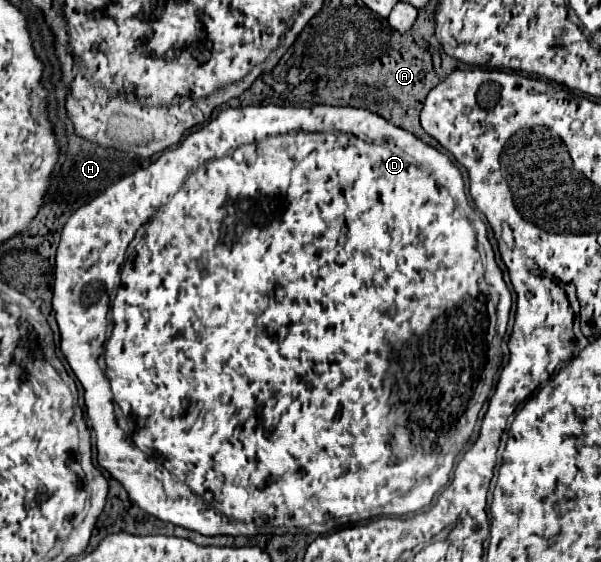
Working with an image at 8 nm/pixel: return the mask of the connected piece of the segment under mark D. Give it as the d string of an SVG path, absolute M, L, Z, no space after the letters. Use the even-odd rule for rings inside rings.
M249 105L249 107L223 109L223 111L219 111L219 115L211 123L207 123L205 127L189 133L185 137L185 141L181 141L175 149L169 149L167 153L163 153L155 163L151 163L149 167L139 169L137 173L121 179L113 187L109 187L103 195L99 195L91 203L85 203L83 207L79 207L69 217L69 221L65 223L63 231L61 231L61 241L59 241L55 259L57 261L55 261L55 285L53 285L53 311L55 311L55 319L59 323L61 351L63 351L65 359L67 359L69 367L73 369L75 377L79 379L79 383L85 389L85 407L87 407L87 415L89 415L91 427L95 431L95 447L97 447L97 461L99 461L99 465L103 469L107 469L125 487L125 491L129 493L131 501L135 501L145 513L149 513L149 515L153 515L153 517L157 517L161 521L167 521L167 523L173 523L173 525L197 531L197 533L205 536L227 534L231 534L234 537L240 535L254 536L259 531L257 525L261 525L261 529L285 527L289 531L301 529L306 534L317 533L317 535L323 535L323 533L329 533L329 531L339 529L343 525L367 519L367 511L373 511L373 509L379 509L379 513L383 511L383 515L405 515L405 513L415 513L415 511L419 511L423 507L429 507L431 501L433 501L433 497L437 495L437 491L449 481L449 473L453 469L455 455L469 441L469 437L473 433L473 427L477 423L477 415L479 415L483 403L489 399L489 395L493 391L495 373L499 369L499 357L503 359L501 341L503 341L507 319L509 319L509 311L511 311L511 295L509 295L509 291L505 287L502 270L499 269L499 265L495 261L493 247L491 247L491 243L487 239L487 227L479 219L479 215L471 209L471 205L467 201L465 183L461 171L451 163L451 159L447 155L439 153L431 145L427 145L421 139L417 139L413 133L409 133L409 131L405 131L401 127L395 127L393 123L385 121L383 117L379 117L379 115L375 115L375 113L367 111L367 109L331 107L331 105L313 105L313 107L307 107L307 109L305 107L279 107L279 105L265 105L265 107L259 107L259 105L253 107L253 105ZM353 133L367 135L367 137L357 137ZM233 197L237 197L237 225L239 225L235 229L233 229L233 225L227 225L227 223L233 221ZM107 311L109 311L109 319L113 323L111 335L109 335L109 339L105 343L105 365L109 369L107 377L109 377L111 385L107 383L105 371L103 371L103 367L99 363L99 357L103 355L103 345L101 343L105 341L105 329L108 327ZM115 403L121 409L125 409L125 413L127 413L127 409L133 409L133 413L129 413L127 421L129 421L129 431L131 431L131 439L135 441L135 445L133 445L133 441L129 441L129 437L127 437L129 433L125 433L125 417L121 417L121 413L119 413L119 409L117 409ZM189 489L193 489L193 493L197 493L197 495L191 497ZM209 505L213 509L217 509L217 513L221 513L225 517L225 521L223 521L223 517L211 517Z

